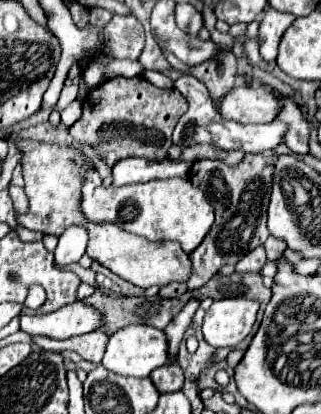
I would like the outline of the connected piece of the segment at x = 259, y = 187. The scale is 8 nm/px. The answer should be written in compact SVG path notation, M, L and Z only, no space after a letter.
M247 154L241 164L229 168L219 166L217 162L201 162L197 160L189 172L189 180L193 186L203 190L211 206L215 208L215 224L201 242L199 248L195 248L193 254L189 254L193 262L193 274L187 280L187 290L201 288L211 276L217 274L217 270L225 264L237 264L247 252L261 246L267 236L267 204L269 204L269 188L271 188L271 154Z

